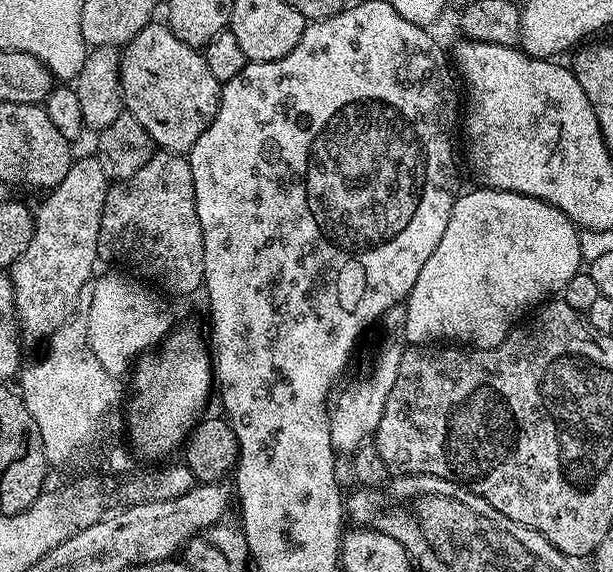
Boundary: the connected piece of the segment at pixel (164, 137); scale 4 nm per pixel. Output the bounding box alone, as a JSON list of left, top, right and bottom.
[119,22,221,153]

